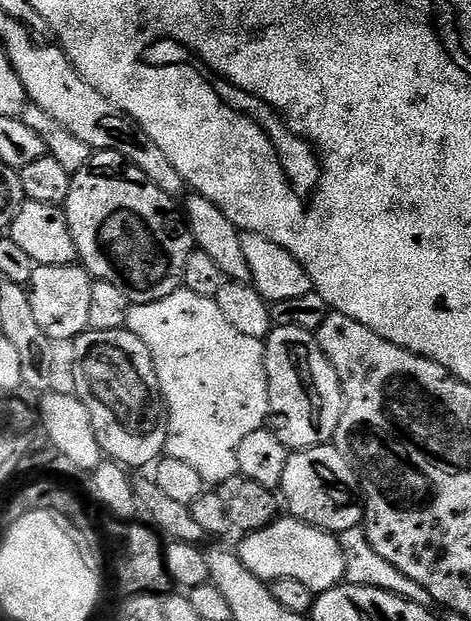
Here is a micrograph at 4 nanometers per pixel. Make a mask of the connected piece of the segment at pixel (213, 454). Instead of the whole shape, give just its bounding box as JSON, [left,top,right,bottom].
[126,286,270,486]

